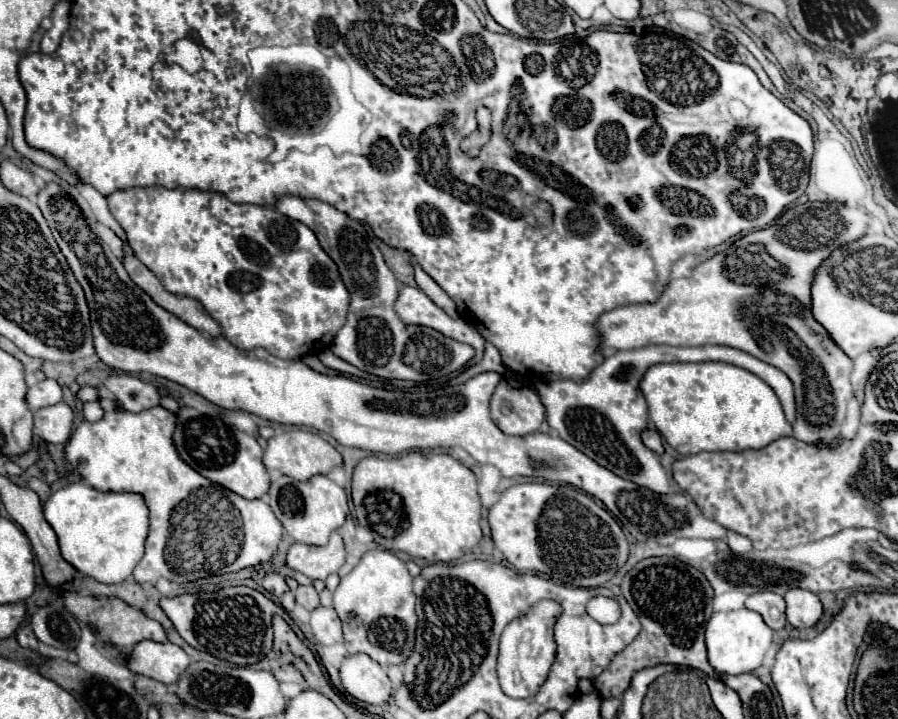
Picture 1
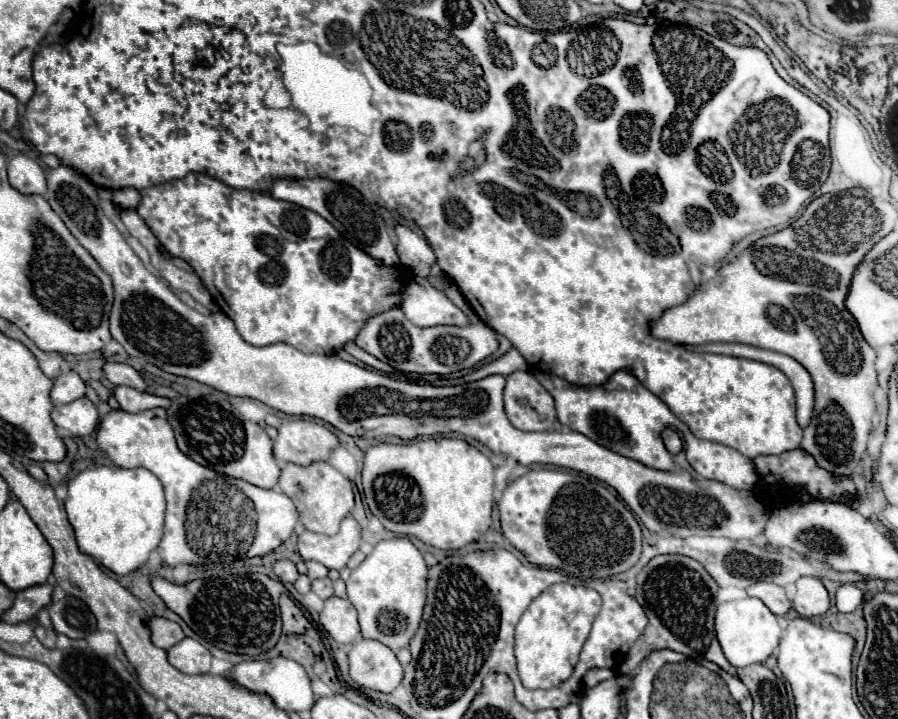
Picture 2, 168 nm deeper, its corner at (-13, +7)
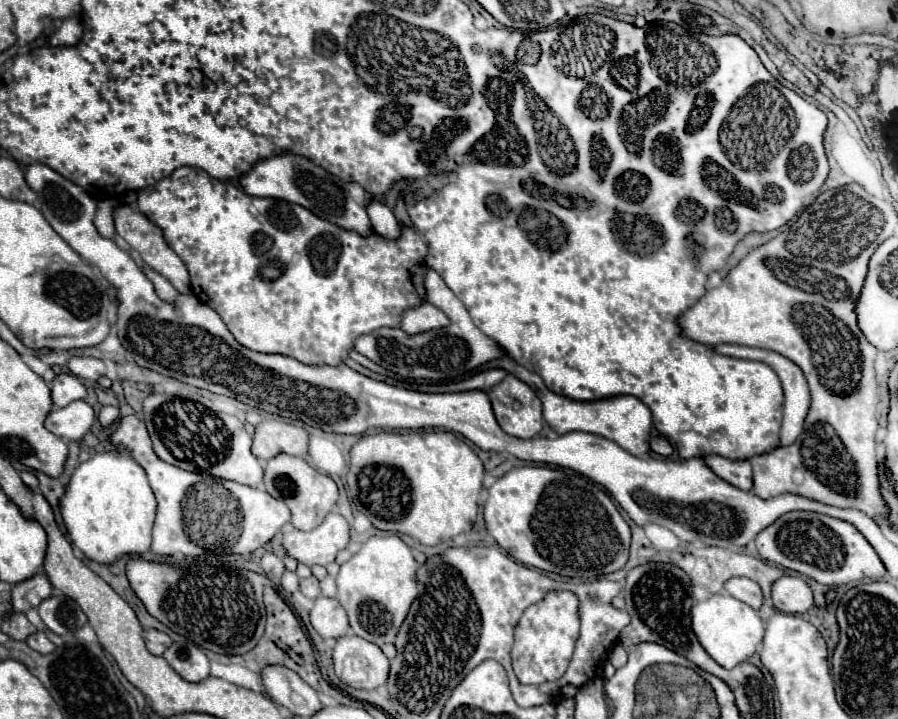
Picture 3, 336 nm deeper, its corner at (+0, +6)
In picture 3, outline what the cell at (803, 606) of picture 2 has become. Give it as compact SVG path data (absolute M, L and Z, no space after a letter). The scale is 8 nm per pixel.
M783 575L779 581L775 581L771 599L779 611L793 615L803 615L813 605L811 587L805 583L803 577L797 575Z

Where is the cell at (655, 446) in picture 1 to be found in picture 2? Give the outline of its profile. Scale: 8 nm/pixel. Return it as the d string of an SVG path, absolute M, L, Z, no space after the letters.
M666 428L666 430L662 432L662 440L664 440L664 446L666 446L666 450L668 450L670 454L682 452L682 440L680 440L680 436L678 436L672 428Z

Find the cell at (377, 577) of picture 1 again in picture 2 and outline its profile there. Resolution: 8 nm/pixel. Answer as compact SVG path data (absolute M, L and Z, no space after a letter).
M406 536L378 542L346 580L348 600L358 610L362 636L378 640L394 652L406 648L422 618L426 602L426 576L428 568L424 558Z

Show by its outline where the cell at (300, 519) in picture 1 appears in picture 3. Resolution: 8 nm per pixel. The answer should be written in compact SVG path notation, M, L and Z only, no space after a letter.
M281 453L267 461L265 467L265 487L267 493L279 501L283 501L291 509L291 523L301 531L311 531L319 527L325 519L325 515L335 507L337 503L337 485L331 477L315 471L303 457L293 457L287 453Z

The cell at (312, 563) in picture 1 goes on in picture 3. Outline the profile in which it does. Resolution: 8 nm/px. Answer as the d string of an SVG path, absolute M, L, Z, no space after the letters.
M329 513L313 531L293 529L283 535L287 555L305 565L327 565L349 543L349 525L339 513Z

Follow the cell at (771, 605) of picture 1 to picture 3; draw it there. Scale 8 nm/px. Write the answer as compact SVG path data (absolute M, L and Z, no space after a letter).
M733 577L731 581L725 583L725 591L733 595L735 599L751 605L753 609L761 609L763 605L763 591L759 585L747 577Z

